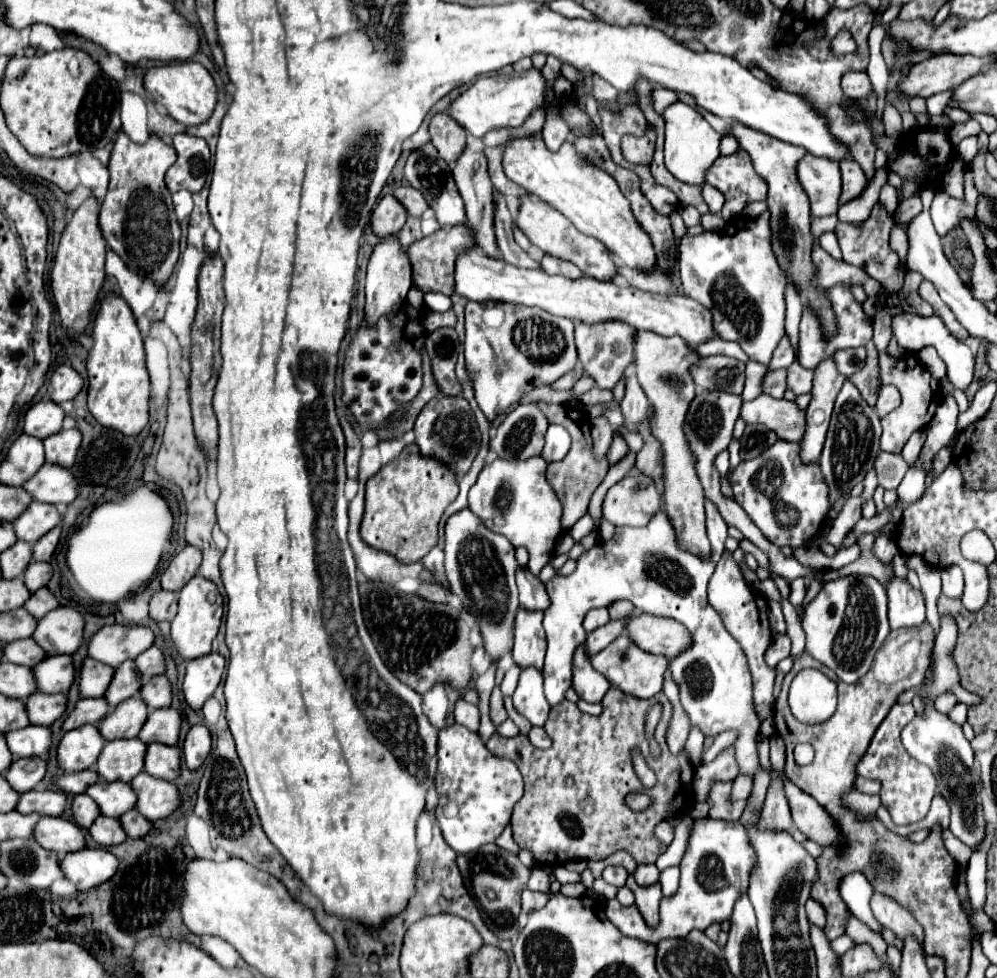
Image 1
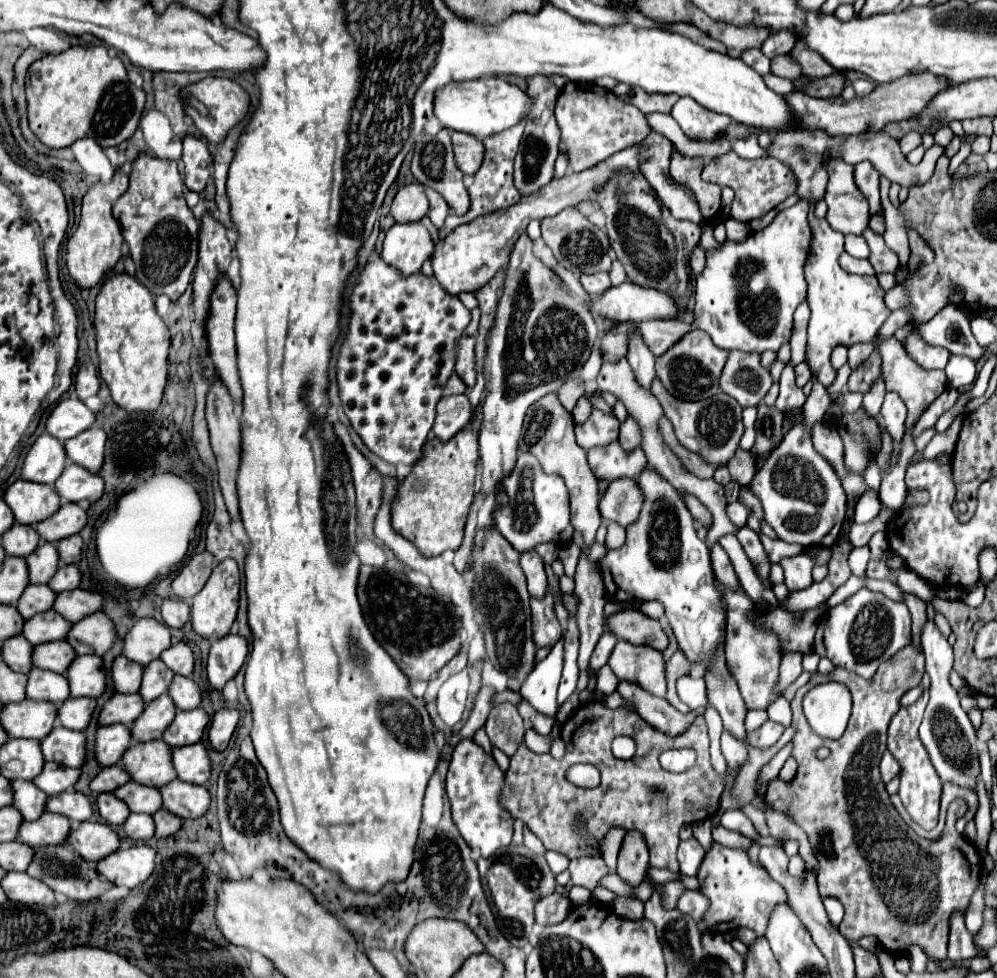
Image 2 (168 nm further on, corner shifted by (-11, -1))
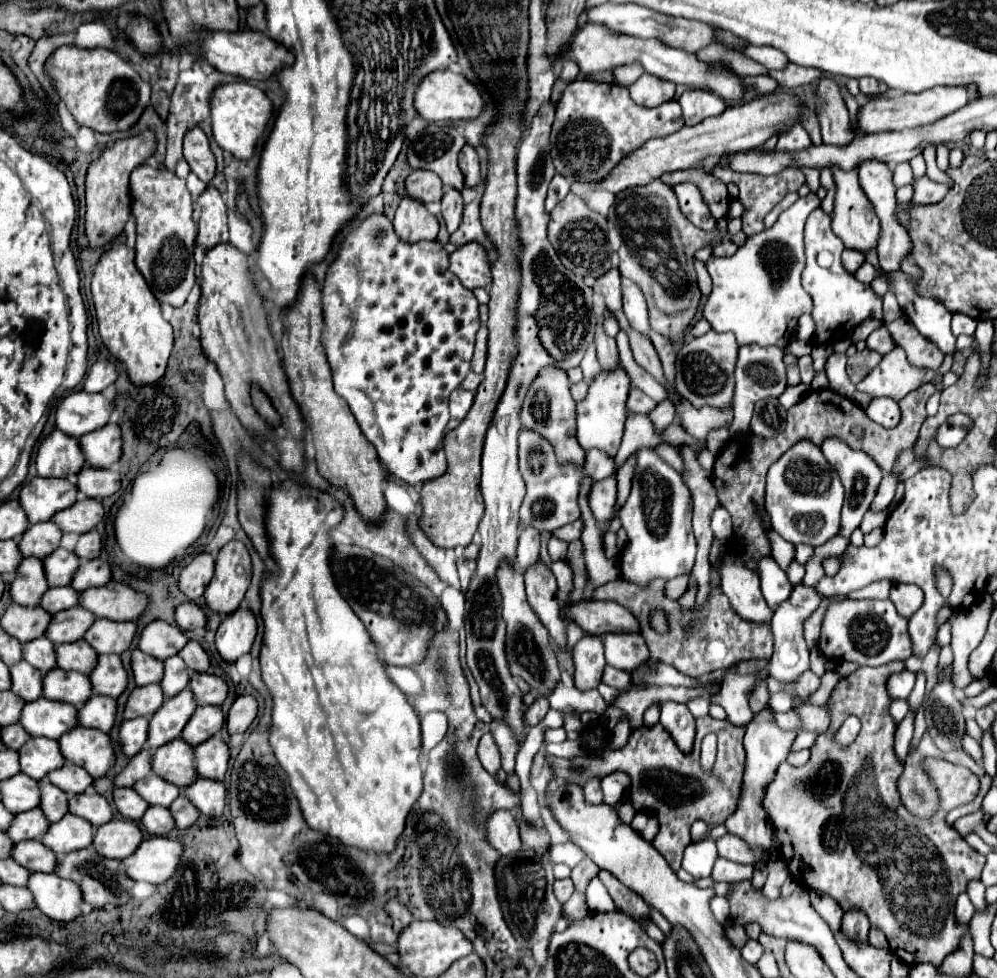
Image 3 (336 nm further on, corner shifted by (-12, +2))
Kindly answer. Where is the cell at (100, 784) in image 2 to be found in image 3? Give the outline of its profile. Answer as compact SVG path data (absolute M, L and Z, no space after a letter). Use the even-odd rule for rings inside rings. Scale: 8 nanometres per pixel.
M144 749L136 757L130 759L126 769L120 775L116 775L114 783L116 783L116 787L132 787L138 779L142 779L150 773L152 773L152 751Z

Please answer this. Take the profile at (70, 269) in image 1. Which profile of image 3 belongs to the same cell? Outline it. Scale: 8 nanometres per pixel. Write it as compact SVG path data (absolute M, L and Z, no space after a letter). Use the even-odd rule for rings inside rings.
M144 131L134 137L124 137L114 141L112 147L106 147L96 161L90 163L86 175L86 235L90 247L106 247L114 237L124 231L124 225L130 217L130 173L144 165L156 153L154 131Z

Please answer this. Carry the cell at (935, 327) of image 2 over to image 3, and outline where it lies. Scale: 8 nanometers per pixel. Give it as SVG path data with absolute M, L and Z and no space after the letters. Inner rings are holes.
M954 313L954 321L952 321L952 333L958 335L974 335L976 331L976 321L972 317L966 317L962 313Z

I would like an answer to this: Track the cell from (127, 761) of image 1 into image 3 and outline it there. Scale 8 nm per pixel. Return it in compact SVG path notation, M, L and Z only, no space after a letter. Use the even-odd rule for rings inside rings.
M182 737L170 741L168 745L162 745L154 751L152 769L158 777L180 785L180 789L186 789L188 785L198 779L196 763L194 763L194 747L188 745Z

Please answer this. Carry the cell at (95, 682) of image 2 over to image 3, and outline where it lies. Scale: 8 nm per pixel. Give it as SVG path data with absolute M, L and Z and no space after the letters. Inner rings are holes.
M100 655L98 669L90 673L94 693L120 697L128 685L128 673L118 655Z

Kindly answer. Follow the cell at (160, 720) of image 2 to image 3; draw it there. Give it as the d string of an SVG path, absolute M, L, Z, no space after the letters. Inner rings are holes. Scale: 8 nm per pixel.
M184 689L176 697L166 699L162 709L158 709L158 713L152 715L150 731L148 731L148 747L158 749L174 741L182 733L190 717L194 715L196 707L198 703L190 689Z

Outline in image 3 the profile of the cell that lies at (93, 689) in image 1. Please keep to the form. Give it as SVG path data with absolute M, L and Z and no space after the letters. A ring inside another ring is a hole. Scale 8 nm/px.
M134 649L132 653L132 669L134 669L134 681L136 685L148 685L148 683L160 683L164 677L164 661L142 653L140 649Z

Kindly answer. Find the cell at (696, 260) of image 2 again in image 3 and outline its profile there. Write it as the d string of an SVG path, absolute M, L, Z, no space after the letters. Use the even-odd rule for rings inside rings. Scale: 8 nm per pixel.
M696 261L696 271L698 271L698 283L700 283L700 291L702 291L702 295L704 295L704 297L708 297L708 293L712 291L712 279L710 279L710 275L708 275L706 267L704 267L700 261Z

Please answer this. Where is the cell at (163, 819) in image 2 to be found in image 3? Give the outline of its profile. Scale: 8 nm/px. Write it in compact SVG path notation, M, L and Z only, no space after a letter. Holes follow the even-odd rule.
M180 795L170 805L170 811L172 811L172 817L176 821L176 829L188 829L200 817L200 811L184 795Z

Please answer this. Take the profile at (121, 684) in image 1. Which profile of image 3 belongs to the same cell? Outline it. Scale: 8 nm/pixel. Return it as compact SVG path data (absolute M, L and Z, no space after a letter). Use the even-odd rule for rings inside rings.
M170 657L164 661L164 679L162 679L162 689L166 697L178 695L182 689L188 687L192 671L186 667L186 663L180 657Z

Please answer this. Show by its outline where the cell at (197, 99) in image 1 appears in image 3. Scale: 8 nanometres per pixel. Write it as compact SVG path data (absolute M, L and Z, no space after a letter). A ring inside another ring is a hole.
M228 83L216 87L210 109L216 143L230 151L236 159L250 159L254 155L256 143L264 135L266 125L274 113L274 105L266 93L250 83Z

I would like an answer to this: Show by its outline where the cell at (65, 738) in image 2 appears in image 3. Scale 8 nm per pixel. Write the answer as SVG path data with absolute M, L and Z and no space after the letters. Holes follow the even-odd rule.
M76 727L72 733L64 733L60 749L68 761L84 767L94 779L104 777L116 761L110 735L90 727Z

